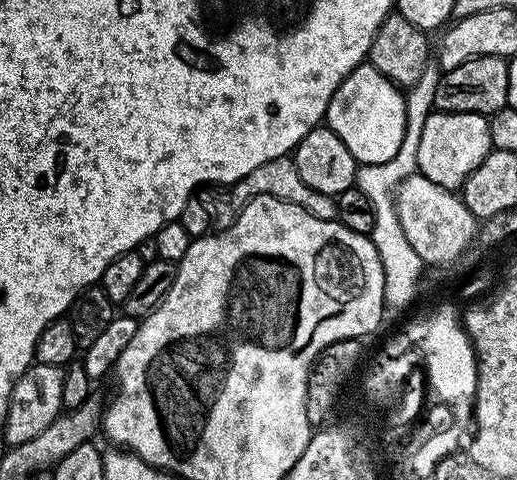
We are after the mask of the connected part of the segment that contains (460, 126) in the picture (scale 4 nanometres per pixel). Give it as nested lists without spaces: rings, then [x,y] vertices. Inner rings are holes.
[[[435,110],[428,117],[428,121],[424,121],[424,133],[420,133],[420,174],[444,189],[457,192],[467,177],[478,168],[480,161],[484,161],[484,157],[492,150],[488,133],[489,124],[489,118],[484,115]]]

